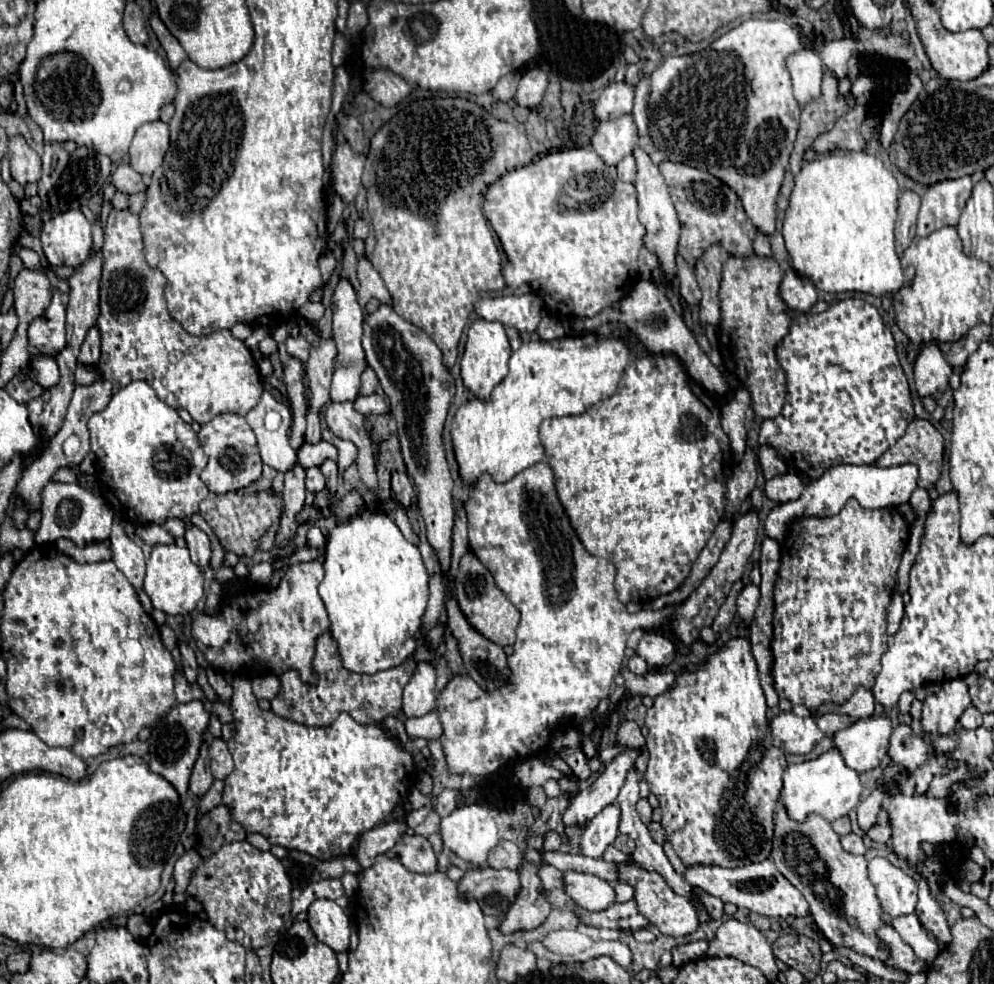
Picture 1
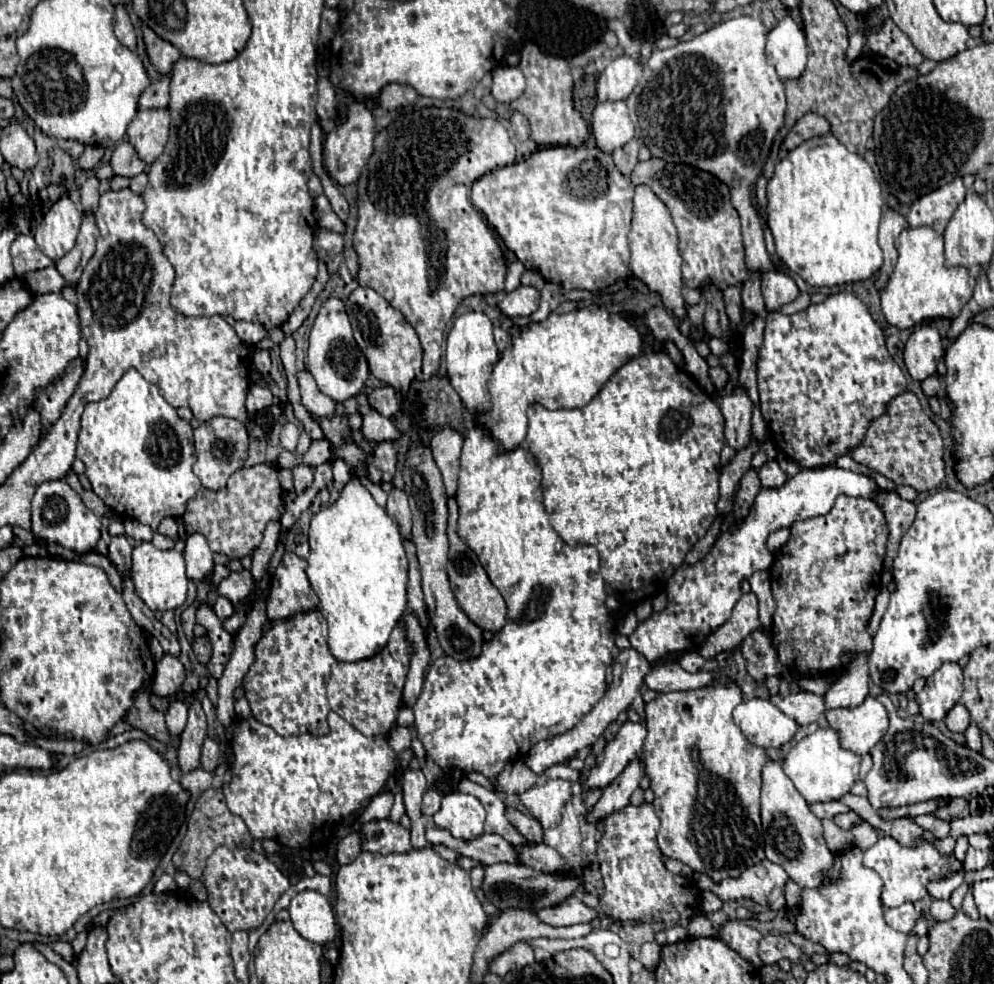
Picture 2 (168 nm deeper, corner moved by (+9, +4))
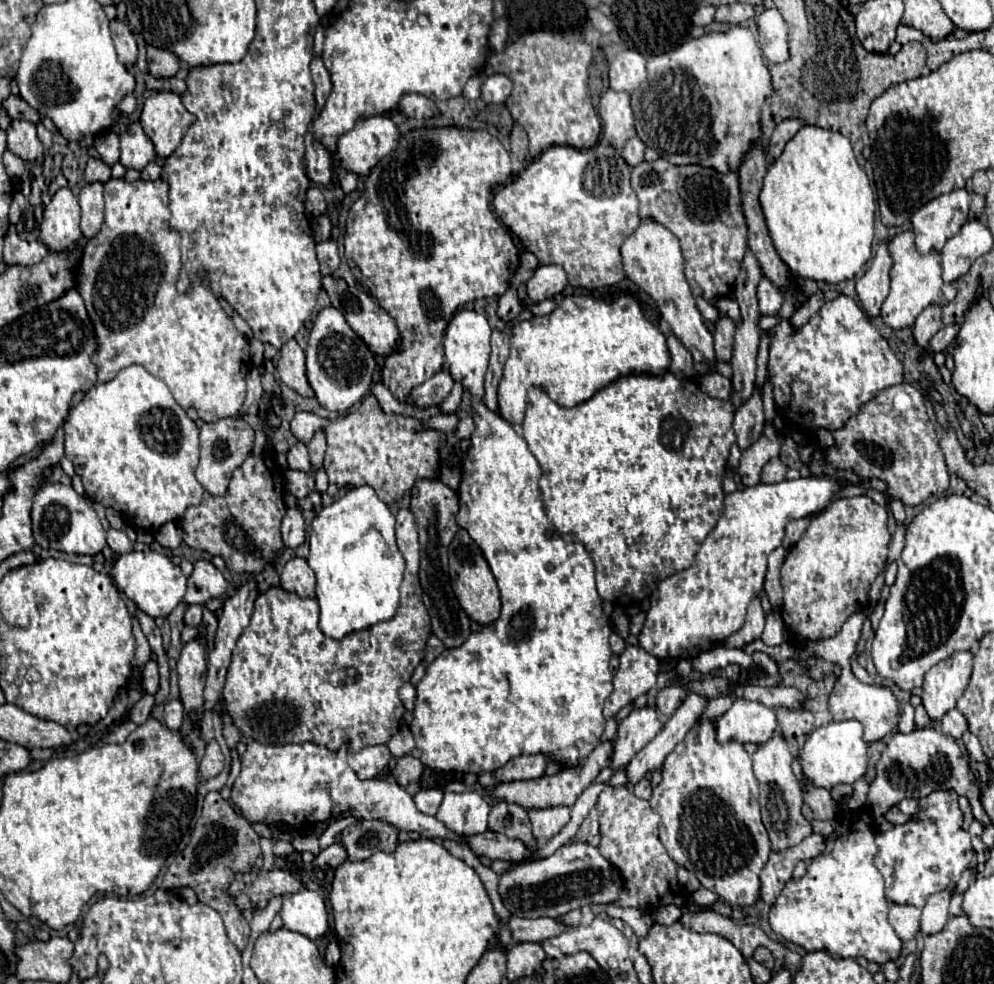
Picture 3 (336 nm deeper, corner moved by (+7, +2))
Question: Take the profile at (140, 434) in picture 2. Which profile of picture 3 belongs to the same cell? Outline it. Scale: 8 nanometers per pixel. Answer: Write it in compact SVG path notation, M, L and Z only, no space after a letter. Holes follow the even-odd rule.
M129 366L125 370L121 370L111 382L107 384L95 384L91 390L85 392L85 398L69 412L69 418L65 422L65 456L73 462L75 466L75 472L81 476L83 480L83 486L85 490L97 500L101 502L103 506L111 506L115 510L119 510L127 522L131 526L139 526L147 532L157 532L165 522L179 522L183 518L183 512L189 508L189 506L197 506L201 502L201 496L203 496L203 486L197 482L195 478L195 468L199 464L199 428L195 426L193 420L187 418L185 410L175 402L173 394L169 392L167 384L155 376L151 376L143 366Z

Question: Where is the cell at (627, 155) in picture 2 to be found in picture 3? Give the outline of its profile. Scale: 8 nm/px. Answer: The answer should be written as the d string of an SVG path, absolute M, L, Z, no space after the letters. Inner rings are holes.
M635 136L635 138L631 138L631 140L625 144L625 148L623 148L623 160L625 160L631 168L635 168L635 166L639 166L639 164L643 162L643 152L645 152L645 144Z

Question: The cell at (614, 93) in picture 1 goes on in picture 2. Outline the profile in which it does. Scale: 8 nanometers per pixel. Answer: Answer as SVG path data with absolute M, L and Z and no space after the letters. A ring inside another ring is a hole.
M623 54L607 64L597 80L597 98L599 102L605 100L625 100L639 82L643 72L641 62Z

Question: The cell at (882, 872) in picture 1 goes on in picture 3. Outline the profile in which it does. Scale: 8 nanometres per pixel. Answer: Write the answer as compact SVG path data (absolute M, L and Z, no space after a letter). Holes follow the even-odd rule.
M939 790L921 798L919 804L923 810L915 814L915 820L907 822L907 826L893 826L877 834L875 844L879 852L873 862L885 878L885 896L891 904L913 904L923 908L931 894L943 892L951 882L961 878L973 858L973 846L969 832L961 830L963 812L959 810L955 792Z

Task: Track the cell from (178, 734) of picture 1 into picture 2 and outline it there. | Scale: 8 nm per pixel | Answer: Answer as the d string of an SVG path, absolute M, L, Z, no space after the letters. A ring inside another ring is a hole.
M181 700L171 702L165 712L165 720L167 720L169 732L173 736L181 736L181 730L185 728L185 722L187 722L187 704Z

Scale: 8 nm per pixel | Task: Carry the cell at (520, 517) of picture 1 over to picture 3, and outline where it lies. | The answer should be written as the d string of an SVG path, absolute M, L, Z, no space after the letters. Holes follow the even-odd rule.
M461 310L447 326L445 358L453 380L463 384L471 394L475 424L457 492L461 504L457 524L467 530L481 548L501 590L503 608L497 622L483 626L481 632L473 632L463 646L453 650L447 648L429 664L425 676L417 684L411 732L422 752L423 765L441 772L493 774L515 756L539 752L549 752L549 756L565 766L577 766L595 746L599 746L605 728L601 710L613 692L613 676L609 670L609 660L613 658L609 648L611 624L601 608L591 554L581 542L577 546L567 544L545 516L537 486L541 476L539 462L529 452L523 436L483 404L483 382L491 354L489 338L491 328L487 318L475 310Z

